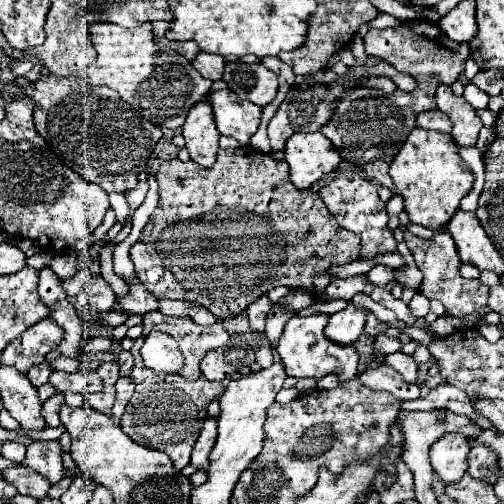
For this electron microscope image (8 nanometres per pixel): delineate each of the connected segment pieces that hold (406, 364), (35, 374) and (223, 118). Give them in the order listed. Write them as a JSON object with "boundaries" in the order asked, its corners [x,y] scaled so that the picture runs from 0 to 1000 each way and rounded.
{"boundaries":[[[[800,698],[768,702],[764,722],[784,730],[808,758],[823,758],[827,754],[827,718],[812,702],[800,702]]],[[[85,718],[85,722],[69,726],[69,730],[62,730],[62,734],[58,734],[58,742],[54,742],[54,750],[62,754],[62,762],[65,762],[69,770],[77,770],[77,766],[93,762],[97,742],[101,742],[101,730],[97,730],[97,722],[93,722],[93,718]]],[[[435,179],[415,190],[415,202],[427,222],[431,258],[442,270],[462,270],[478,290],[494,286],[494,274],[514,254],[518,214],[494,198],[478,198],[458,179]]]]}

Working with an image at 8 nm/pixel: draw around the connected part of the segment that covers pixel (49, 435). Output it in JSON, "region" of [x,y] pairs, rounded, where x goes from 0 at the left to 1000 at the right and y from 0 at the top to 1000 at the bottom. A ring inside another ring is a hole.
{"region":[[[113,845],[113,849],[89,849],[89,853],[81,853],[81,857],[54,857],[54,853],[34,853],[38,861],[50,861],[50,865],[58,865],[58,869],[65,869],[65,873],[117,873],[121,869],[121,861],[129,857],[129,845]]]}

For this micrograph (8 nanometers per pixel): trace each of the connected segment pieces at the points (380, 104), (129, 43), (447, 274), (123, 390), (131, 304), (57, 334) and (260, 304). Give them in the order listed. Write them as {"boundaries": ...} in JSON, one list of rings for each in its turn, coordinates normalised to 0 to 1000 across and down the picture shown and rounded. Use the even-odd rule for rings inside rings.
{"boundaries":[[[[819,40],[819,44],[800,44],[792,56],[764,56],[764,60],[748,60],[736,56],[724,75],[724,99],[736,111],[748,111],[756,119],[768,119],[772,127],[780,127],[788,139],[796,139],[800,147],[815,147],[827,159],[827,179],[823,183],[800,183],[788,179],[784,187],[764,187],[760,179],[744,179],[744,175],[716,175],[716,179],[700,179],[696,190],[692,183],[685,183],[677,190],[677,198],[669,202],[669,218],[657,234],[657,242],[649,250],[641,250],[641,266],[661,282],[661,290],[669,294],[673,310],[692,321],[700,317],[700,325],[708,325],[716,337],[728,341],[728,349],[736,349],[736,357],[768,369],[776,381],[784,381],[780,357],[772,349],[772,325],[776,317],[792,306],[792,294],[800,290],[800,282],[808,278],[808,270],[815,266],[815,258],[823,254],[823,234],[831,222],[851,222],[863,218],[863,175],[871,167],[883,163],[903,163],[911,155],[911,147],[919,143],[923,119],[931,111],[931,87],[903,87],[895,83],[871,52],[847,44],[847,40]]],[[[192,44],[181,52],[181,83],[188,87],[192,99],[192,115],[181,131],[173,131],[169,139],[161,139],[161,151],[173,151],[188,171],[216,171],[224,179],[232,179],[240,187],[244,198],[260,202],[264,210],[284,210],[284,230],[292,230],[292,238],[300,238],[304,246],[319,250],[319,254],[355,254],[363,250],[367,234],[371,234],[371,214],[379,214],[379,206],[391,206],[395,198],[403,198],[419,175],[419,159],[403,155],[375,119],[367,119],[359,107],[351,107],[339,95],[319,91],[308,71],[304,71],[304,52],[280,48],[268,56],[240,56],[232,48],[216,48],[216,44]]],[[[879,460],[879,480],[875,476],[871,480],[855,480],[855,488],[851,488],[851,532],[839,532],[835,583],[843,583],[847,591],[875,595],[883,615],[887,615],[887,623],[891,627],[907,627],[907,631],[966,607],[966,587],[970,587],[970,571],[954,567],[950,556],[915,552],[911,528],[915,528],[915,516],[911,516],[903,480],[899,480],[891,460]]],[[[240,746],[240,750],[232,754],[228,770],[232,770],[232,790],[228,790],[228,802],[224,802],[224,829],[240,829],[240,821],[244,821],[248,806],[252,806],[252,798],[256,798],[260,786],[264,786],[268,766],[264,766],[260,750]]],[[[264,556],[264,560],[252,560],[252,563],[256,563],[252,587],[232,595],[236,615],[244,615],[248,623],[264,623],[264,627],[288,627],[288,619],[315,615],[312,591],[296,575],[284,571],[280,556]]],[[[89,631],[62,651],[54,651],[34,675],[26,675],[2,702],[2,718],[26,726],[30,734],[54,742],[54,722],[73,722],[73,698],[101,698],[117,687],[125,671],[125,651],[109,635]],[[69,702],[69,714],[65,714]]],[[[518,587],[510,591],[494,611],[490,611],[490,631],[494,631],[494,651],[502,659],[510,659],[514,667],[522,663],[526,655],[526,627],[534,623],[538,615],[538,599],[530,587]]]]}

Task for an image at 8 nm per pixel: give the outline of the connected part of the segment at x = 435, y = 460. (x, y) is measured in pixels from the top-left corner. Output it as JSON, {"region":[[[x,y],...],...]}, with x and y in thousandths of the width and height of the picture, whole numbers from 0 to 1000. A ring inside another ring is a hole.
{"region":[[[883,861],[855,889],[855,925],[867,944],[887,956],[911,956],[927,937],[927,897],[935,893],[935,873],[919,861]]]}

